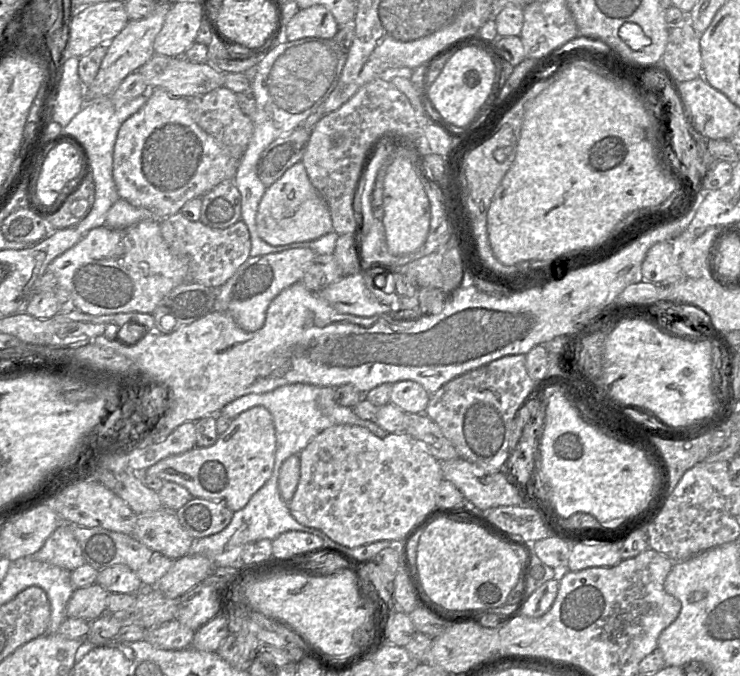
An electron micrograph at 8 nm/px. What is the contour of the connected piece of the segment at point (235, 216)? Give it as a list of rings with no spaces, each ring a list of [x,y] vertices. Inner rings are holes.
[[[227,180],[202,197],[200,220],[214,229],[226,229],[241,220],[241,195],[233,180]]]

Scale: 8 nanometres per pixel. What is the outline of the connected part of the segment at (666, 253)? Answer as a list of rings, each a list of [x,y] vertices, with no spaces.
[[[662,241],[647,252],[641,266],[641,280],[652,283],[672,283],[684,273],[674,256],[672,241]]]

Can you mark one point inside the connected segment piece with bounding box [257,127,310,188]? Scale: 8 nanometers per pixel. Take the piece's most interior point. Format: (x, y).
(284, 152)

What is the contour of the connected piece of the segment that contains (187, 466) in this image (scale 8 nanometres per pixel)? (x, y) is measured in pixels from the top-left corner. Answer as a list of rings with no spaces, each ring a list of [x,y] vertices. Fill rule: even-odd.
[[[256,406],[256,407],[252,407],[242,412],[240,415],[232,419],[231,424],[228,427],[228,429],[224,433],[218,436],[218,439],[214,445],[210,447],[205,447],[205,448],[196,446],[193,449],[183,454],[173,455],[168,458],[165,458],[159,461],[158,463],[156,463],[155,465],[146,469],[140,476],[141,477],[154,476],[154,477],[158,477],[162,479],[164,482],[167,481],[167,482],[177,483],[183,486],[184,488],[186,488],[190,492],[190,494],[193,496],[193,498],[200,498],[200,499],[204,499],[208,501],[218,502],[218,503],[226,505],[233,512],[237,512],[243,509],[248,504],[251,497],[258,490],[260,490],[265,485],[265,483],[270,479],[272,472],[273,472],[273,468],[274,468],[275,455],[276,455],[276,432],[275,432],[273,417],[271,413],[269,412],[269,410],[267,410],[265,407]]]

